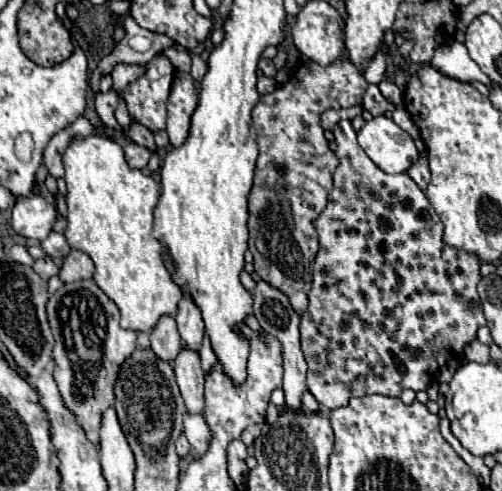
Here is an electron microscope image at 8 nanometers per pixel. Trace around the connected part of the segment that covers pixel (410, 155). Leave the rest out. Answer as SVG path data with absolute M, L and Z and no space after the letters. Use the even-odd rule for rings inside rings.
M385 115L367 121L357 133L357 141L369 159L385 173L405 173L419 157L409 133Z

